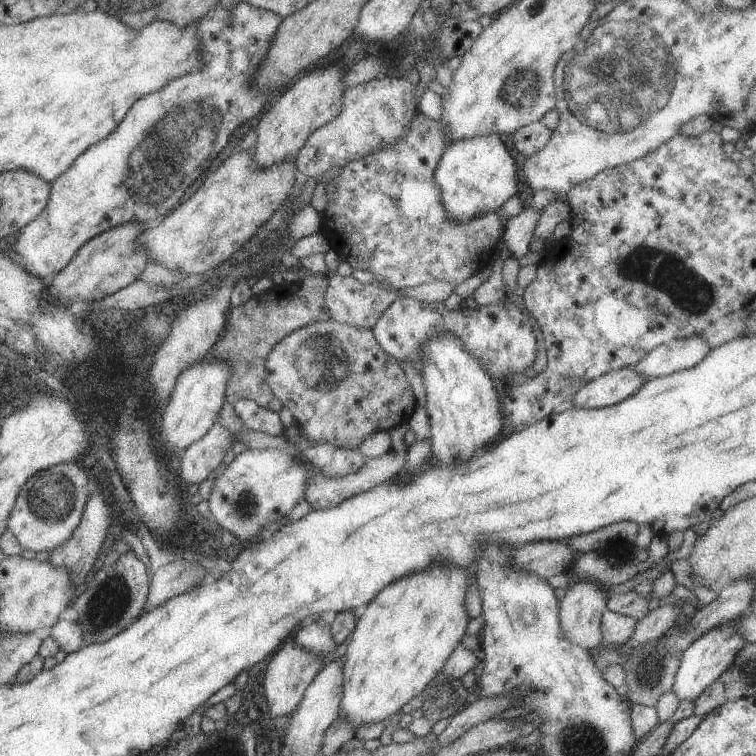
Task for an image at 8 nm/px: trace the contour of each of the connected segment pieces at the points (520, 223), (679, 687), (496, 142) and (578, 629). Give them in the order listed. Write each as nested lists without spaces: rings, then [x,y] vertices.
[[[529,204],[529,207],[523,207],[519,213],[506,220],[502,232],[503,243],[512,258],[519,260],[529,250],[529,242],[541,213]]]
[[[729,622],[713,627],[695,642],[692,642],[681,654],[681,658],[672,682],[672,690],[680,700],[694,700],[734,661],[735,655],[747,644],[738,628]]]
[[[495,133],[451,140],[434,170],[441,200],[452,221],[467,222],[497,208],[517,192],[515,162]]]
[[[586,578],[558,593],[564,637],[588,651],[601,644],[600,616],[607,600],[602,587],[597,580]]]

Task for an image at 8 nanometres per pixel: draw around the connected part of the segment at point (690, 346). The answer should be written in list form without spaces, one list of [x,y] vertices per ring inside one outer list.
[[[699,335],[688,336],[686,339],[673,339],[650,350],[643,360],[635,363],[633,368],[646,380],[662,377],[695,366],[710,350],[708,342]]]

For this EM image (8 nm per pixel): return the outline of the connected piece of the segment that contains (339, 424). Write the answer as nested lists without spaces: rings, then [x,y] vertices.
[[[315,321],[299,327],[276,342],[266,356],[264,381],[282,406],[293,415],[301,436],[336,447],[356,448],[356,444],[375,431],[403,425],[413,414],[415,397],[402,366],[385,354],[371,329],[357,328],[337,321]]]

